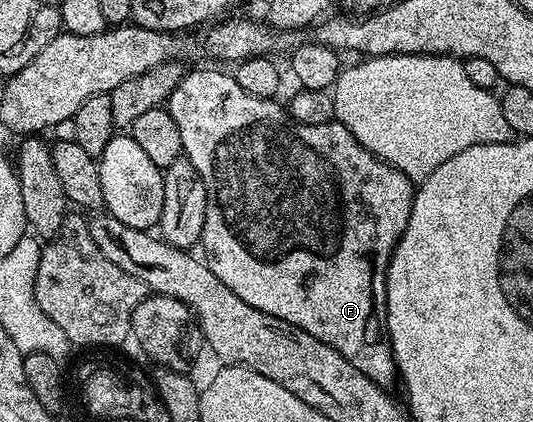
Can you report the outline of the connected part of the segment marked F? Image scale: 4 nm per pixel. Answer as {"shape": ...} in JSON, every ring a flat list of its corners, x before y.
{"shape":[[202,68,199,72,187,71,182,81,172,90,168,107,172,118,176,118,176,126,180,129,180,142,185,159,192,162,192,166,200,174,206,191,206,217,204,218,204,230,200,241,201,255,206,265,248,306,256,310,264,310,264,314,272,314,277,320,288,322,308,334,312,338,320,338,332,350,336,350,360,374,372,378,372,382,383,386,395,383,396,369,394,367,394,355,390,349,390,342,386,334,386,271,390,256,394,247,404,234,408,226,408,218,412,214,412,202,416,191,415,185,400,170,392,165,384,163,377,156,360,146,354,135,344,125,331,122,324,125,304,125,293,119,287,109,277,99,256,98,248,94,248,90,240,87,240,82,229,71,217,72,214,68]]}

